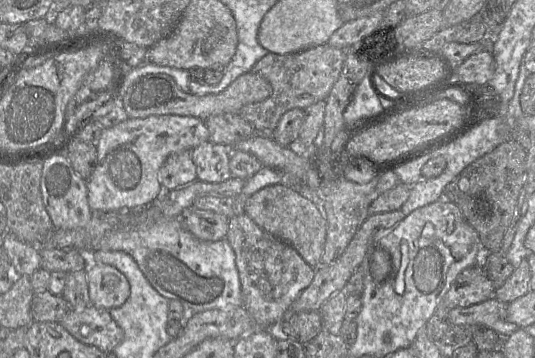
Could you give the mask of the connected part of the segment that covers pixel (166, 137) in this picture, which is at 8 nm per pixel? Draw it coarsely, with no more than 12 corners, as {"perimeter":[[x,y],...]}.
{"perimeter":[[128,118],[102,130],[92,211],[138,212],[159,169],[209,140],[202,119]]}

